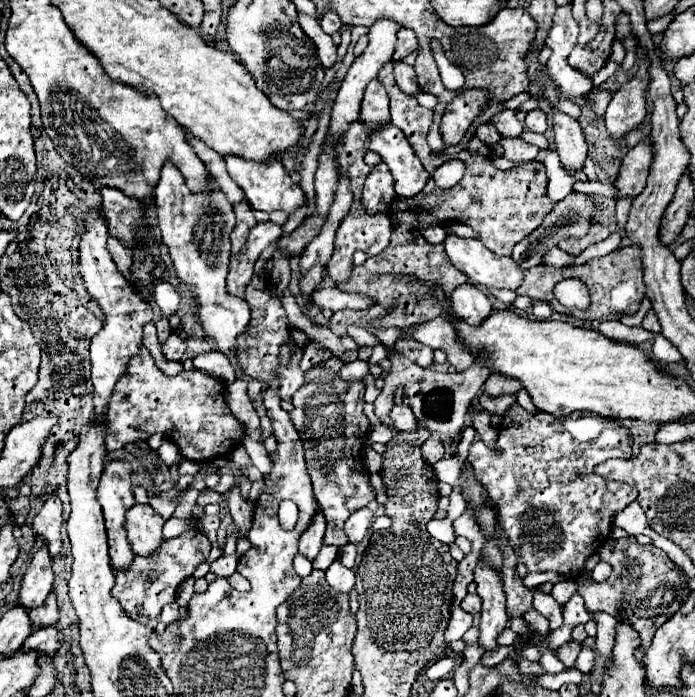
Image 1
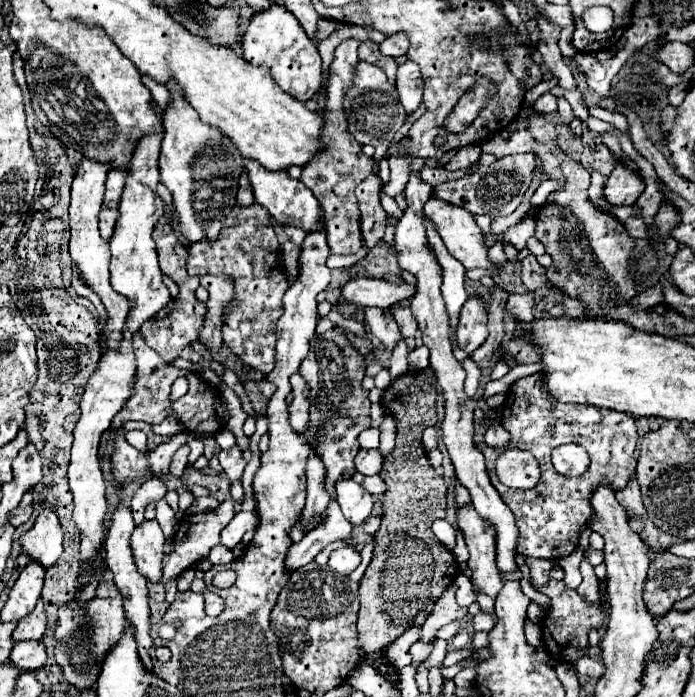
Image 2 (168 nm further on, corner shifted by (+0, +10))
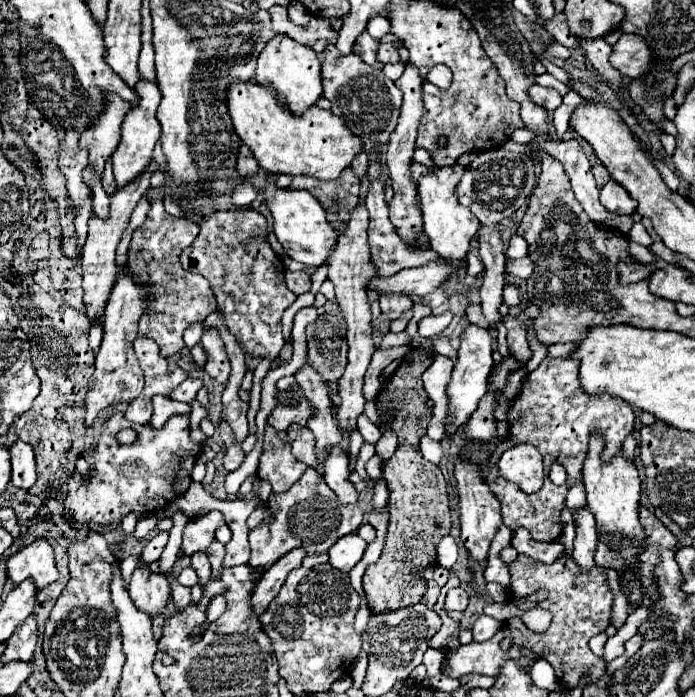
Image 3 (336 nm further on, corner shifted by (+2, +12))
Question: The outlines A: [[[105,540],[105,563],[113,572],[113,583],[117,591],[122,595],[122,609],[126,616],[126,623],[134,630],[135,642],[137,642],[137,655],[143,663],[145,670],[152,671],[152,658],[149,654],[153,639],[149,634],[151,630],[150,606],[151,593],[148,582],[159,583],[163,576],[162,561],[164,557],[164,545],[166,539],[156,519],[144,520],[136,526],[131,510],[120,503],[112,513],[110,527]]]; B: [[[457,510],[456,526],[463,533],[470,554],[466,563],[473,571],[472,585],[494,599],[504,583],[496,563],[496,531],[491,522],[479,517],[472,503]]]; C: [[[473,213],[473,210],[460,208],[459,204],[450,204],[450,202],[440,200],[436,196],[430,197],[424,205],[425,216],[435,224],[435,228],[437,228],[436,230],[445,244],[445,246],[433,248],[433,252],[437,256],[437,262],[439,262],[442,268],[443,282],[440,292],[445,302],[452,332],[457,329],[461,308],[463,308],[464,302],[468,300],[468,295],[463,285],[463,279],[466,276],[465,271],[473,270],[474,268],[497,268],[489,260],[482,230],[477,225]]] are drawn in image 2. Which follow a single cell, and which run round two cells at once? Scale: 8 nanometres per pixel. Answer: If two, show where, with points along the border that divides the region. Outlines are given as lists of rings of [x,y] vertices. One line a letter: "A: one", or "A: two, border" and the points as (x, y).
A: two, border (136, 526), (131, 532), (129, 545), (136, 570), (148, 581)
B: one
C: two, border (445, 245), (446, 249), (465, 270)

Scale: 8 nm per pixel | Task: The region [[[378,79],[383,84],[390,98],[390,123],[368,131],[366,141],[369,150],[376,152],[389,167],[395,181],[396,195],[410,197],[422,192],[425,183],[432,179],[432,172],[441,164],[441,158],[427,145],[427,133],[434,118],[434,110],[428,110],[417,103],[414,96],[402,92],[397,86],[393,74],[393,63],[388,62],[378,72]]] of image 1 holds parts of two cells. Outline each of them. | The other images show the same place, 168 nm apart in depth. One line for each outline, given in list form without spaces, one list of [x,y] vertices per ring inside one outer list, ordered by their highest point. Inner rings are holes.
[[[392,62],[383,65],[378,72],[378,79],[390,98],[390,123],[403,132],[425,171],[434,172],[441,164],[441,158],[430,150],[426,140],[433,122],[434,110],[420,106],[414,96],[399,89]]]
[[[387,123],[380,126],[380,128],[368,131],[366,144],[368,149],[376,152],[386,162],[387,167],[389,167],[392,179],[395,181],[396,195],[403,197],[418,195],[419,192],[422,192],[423,187],[425,187],[425,183],[432,179],[432,174],[425,171],[425,167],[423,167],[423,164],[417,158],[409,141],[407,141],[403,132],[395,125]]]

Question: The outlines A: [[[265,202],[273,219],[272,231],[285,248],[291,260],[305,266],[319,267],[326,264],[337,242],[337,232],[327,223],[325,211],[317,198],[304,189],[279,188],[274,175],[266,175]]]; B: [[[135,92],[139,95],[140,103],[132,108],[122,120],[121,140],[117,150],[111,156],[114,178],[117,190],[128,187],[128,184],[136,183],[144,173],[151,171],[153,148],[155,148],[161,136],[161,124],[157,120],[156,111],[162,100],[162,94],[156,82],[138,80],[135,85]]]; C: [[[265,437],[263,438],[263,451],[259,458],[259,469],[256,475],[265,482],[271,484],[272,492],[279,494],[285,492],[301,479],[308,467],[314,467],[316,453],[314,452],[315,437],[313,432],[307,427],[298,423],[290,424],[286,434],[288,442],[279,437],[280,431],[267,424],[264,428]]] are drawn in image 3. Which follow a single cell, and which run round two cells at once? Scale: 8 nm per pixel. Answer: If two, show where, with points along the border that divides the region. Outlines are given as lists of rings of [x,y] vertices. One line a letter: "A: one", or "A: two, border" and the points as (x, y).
A: one
B: one
C: two, border (288, 442), (292, 453), (308, 466)

